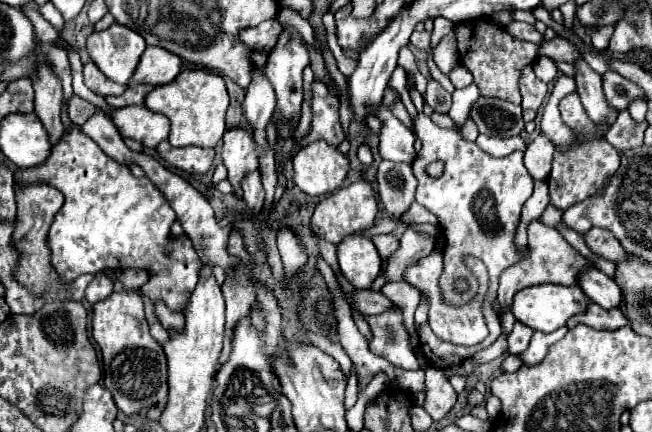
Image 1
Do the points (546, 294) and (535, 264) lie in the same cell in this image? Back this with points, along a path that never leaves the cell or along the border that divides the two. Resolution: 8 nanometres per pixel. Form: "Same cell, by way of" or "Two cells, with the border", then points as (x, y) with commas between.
Two cells, with the border (517, 320), (512, 313), (512, 305), (518, 291), (532, 285), (558, 284), (572, 286), (578, 284)

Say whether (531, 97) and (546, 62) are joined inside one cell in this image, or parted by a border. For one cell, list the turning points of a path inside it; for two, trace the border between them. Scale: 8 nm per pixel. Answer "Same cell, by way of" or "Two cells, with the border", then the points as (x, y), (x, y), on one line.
Two cells, with the border (532, 63), (536, 77), (544, 81), (544, 83), (548, 84)

